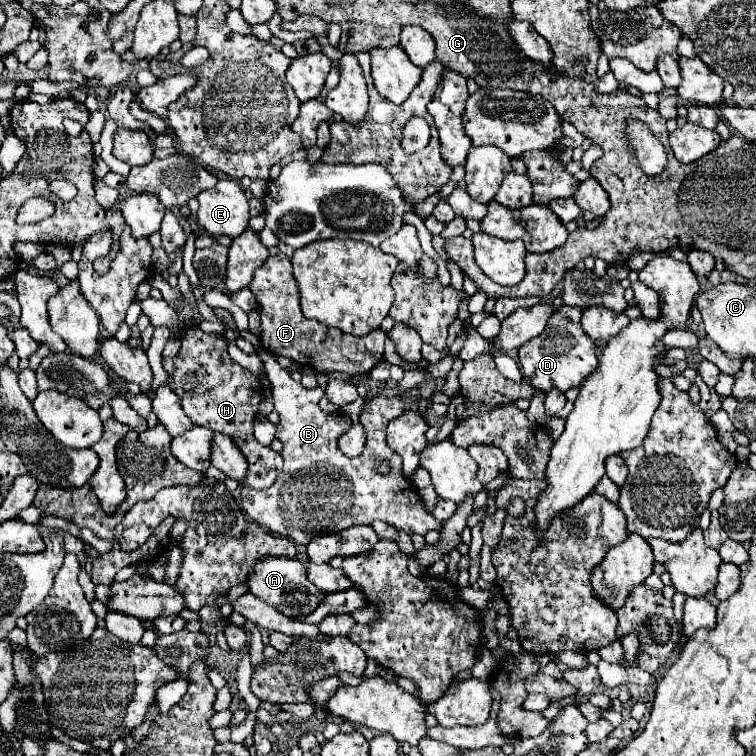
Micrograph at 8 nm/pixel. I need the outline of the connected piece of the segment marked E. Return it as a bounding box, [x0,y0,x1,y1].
[197,178,248,238]

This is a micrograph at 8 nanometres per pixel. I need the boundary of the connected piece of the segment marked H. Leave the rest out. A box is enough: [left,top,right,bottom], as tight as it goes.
[164,326,282,490]

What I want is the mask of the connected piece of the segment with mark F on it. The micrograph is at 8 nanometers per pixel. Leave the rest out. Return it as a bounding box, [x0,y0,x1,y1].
[250,252,386,374]

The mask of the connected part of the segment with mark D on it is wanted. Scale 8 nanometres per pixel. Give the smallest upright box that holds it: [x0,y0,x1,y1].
[520,306,598,392]

